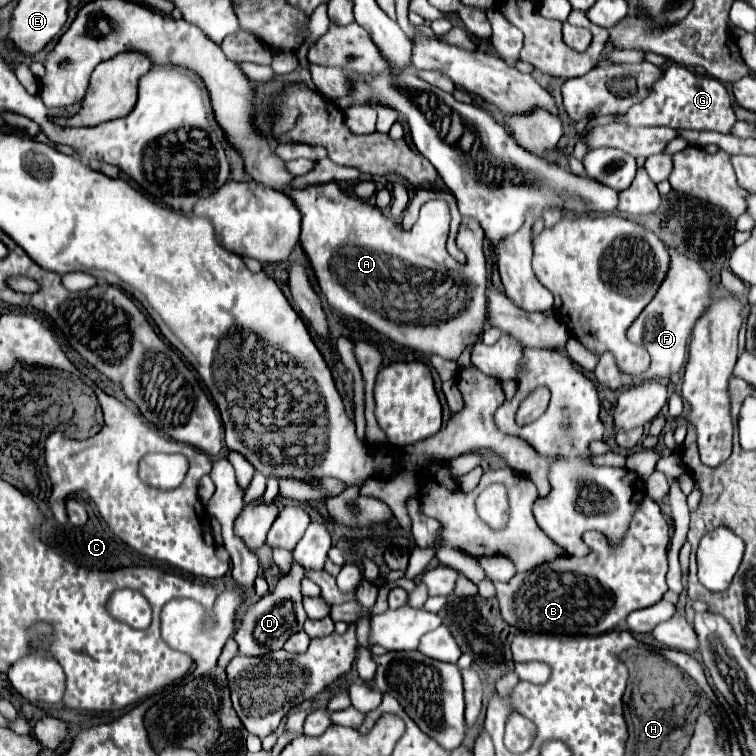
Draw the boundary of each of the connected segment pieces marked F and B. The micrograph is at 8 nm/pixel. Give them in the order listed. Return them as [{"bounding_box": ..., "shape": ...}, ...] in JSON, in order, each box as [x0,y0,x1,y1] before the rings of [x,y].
[{"bounding_box":[595,250,711,390],"shape":[[[669,250],[671,254],[671,268],[667,274],[667,280],[663,280],[659,292],[655,294],[655,298],[645,306],[645,310],[641,312],[641,316],[629,326],[627,330],[627,338],[633,344],[643,346],[649,356],[651,356],[651,366],[643,376],[631,378],[631,376],[623,376],[619,374],[619,370],[615,368],[615,362],[611,360],[611,356],[601,356],[599,364],[595,368],[595,378],[599,384],[611,388],[611,390],[619,390],[623,386],[635,386],[641,384],[645,380],[653,380],[653,378],[665,378],[669,374],[675,374],[681,370],[681,366],[687,360],[687,338],[697,322],[697,318],[703,314],[703,310],[711,304],[711,288],[709,288],[709,274],[701,268],[699,262],[679,254],[677,250]]]},{"bounding_box":[495,496,669,636],"shape":[[[647,496],[645,506],[637,510],[633,516],[627,538],[619,548],[609,548],[607,538],[601,532],[587,532],[583,536],[585,544],[591,552],[583,560],[575,560],[575,556],[561,556],[551,560],[531,572],[521,572],[513,576],[509,582],[495,582],[497,600],[501,618],[523,632],[535,634],[557,634],[557,636],[597,636],[601,632],[609,632],[623,624],[627,616],[635,610],[649,608],[657,604],[667,592],[667,546],[669,546],[669,522],[663,518],[659,504]]]}]

